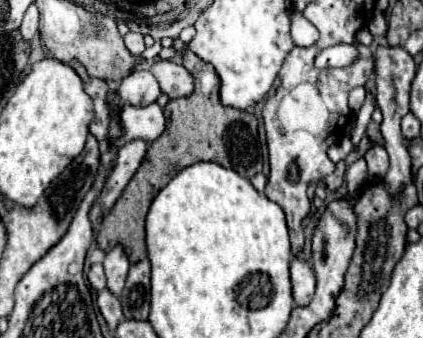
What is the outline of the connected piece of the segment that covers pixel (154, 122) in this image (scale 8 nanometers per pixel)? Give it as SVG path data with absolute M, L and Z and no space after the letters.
M154 101L146 107L136 107L136 105L124 105L120 113L122 121L122 137L114 141L116 147L122 147L126 141L132 139L144 139L144 141L154 141L158 139L164 129L166 129L166 117L164 109Z

